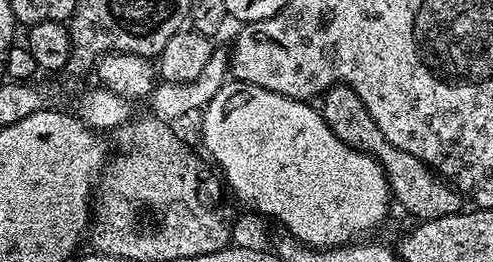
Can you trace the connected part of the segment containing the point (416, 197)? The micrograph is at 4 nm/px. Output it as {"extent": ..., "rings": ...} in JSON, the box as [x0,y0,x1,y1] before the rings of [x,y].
{"extent":[320,84,464,222],"rings":[[[333,84],[321,97],[320,111],[324,122],[348,146],[373,156],[386,172],[386,180],[390,183],[390,194],[415,216],[415,221],[421,222],[432,218],[444,218],[453,212],[461,212],[464,200],[461,195],[447,181],[443,180],[433,168],[429,168],[420,158],[408,154],[408,150],[400,150],[380,134],[380,126],[372,122],[372,114],[364,106],[360,94],[352,90],[347,84]]]}

